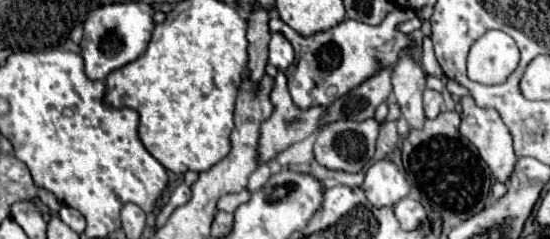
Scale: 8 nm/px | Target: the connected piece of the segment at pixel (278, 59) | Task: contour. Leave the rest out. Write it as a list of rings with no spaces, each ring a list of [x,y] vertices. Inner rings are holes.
[[[272,33],[268,63],[272,63],[278,69],[288,69],[288,65],[292,61],[294,61],[294,49],[292,49],[290,41],[282,33]]]

